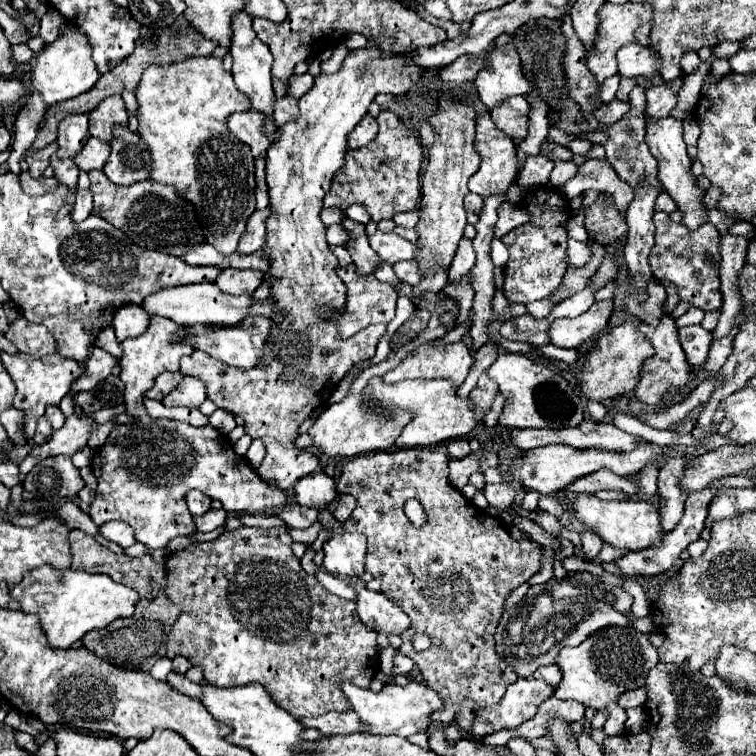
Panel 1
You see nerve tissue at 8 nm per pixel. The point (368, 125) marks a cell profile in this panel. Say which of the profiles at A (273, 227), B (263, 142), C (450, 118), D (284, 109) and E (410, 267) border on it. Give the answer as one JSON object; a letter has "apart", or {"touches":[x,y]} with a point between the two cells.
{"A":{"touches":[352,130]},"B":"apart","C":"apart","D":"apart","E":"apart"}

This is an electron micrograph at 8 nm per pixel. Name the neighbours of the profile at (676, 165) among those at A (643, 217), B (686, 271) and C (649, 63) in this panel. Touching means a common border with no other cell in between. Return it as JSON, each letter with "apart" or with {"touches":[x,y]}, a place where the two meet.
{"A":{"touches":[652,154]},"B":{"touches":[695,228]},"C":"apart"}

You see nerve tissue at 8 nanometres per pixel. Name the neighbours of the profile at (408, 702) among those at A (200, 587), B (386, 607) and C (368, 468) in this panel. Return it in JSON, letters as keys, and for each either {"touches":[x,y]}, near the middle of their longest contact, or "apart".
{"A":{"touches":[342,691]},"B":"apart","C":{"touches":[436,694]}}

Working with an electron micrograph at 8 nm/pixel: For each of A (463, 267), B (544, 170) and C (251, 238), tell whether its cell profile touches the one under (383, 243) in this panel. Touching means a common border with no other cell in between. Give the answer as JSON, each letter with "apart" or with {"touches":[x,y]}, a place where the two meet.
{"A":"apart","B":"apart","C":"apart"}

